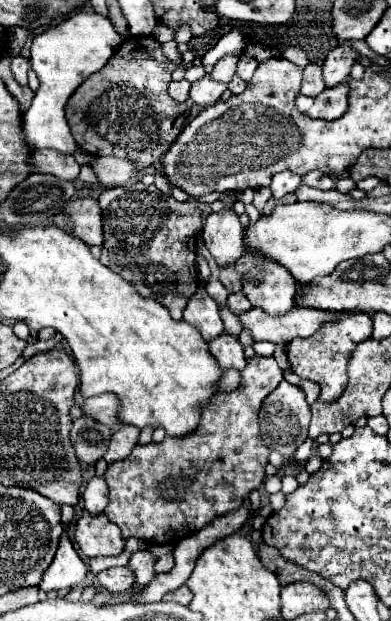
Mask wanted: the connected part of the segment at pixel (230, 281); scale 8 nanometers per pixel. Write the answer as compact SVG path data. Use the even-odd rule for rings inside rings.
M228 266L228 268L222 268L222 270L220 270L220 282L224 284L224 288L226 288L230 294L242 290L242 286L240 286L240 276L236 274L236 268L234 268L234 266Z

